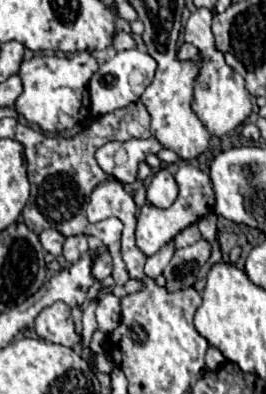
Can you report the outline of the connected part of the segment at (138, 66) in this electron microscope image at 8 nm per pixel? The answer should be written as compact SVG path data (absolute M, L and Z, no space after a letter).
M137 48L133 50L123 50L117 52L111 60L107 60L103 66L99 66L95 78L89 84L89 94L91 94L91 114L93 116L101 116L101 114L109 114L117 108L125 108L131 102L137 102L139 96L143 94L145 86L151 84L153 76L155 76L157 64L155 60L147 54L141 52Z

